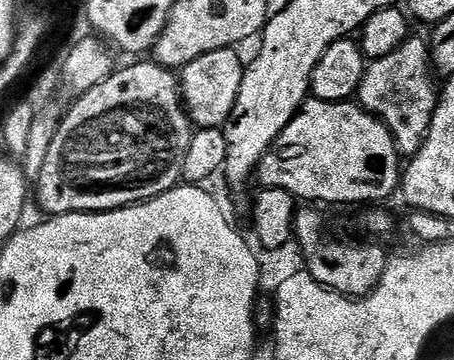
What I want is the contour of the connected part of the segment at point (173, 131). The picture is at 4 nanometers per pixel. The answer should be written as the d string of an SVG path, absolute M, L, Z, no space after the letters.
M135 60L132 66L124 70L116 69L97 88L78 95L71 106L71 111L58 123L53 142L49 145L46 153L45 164L41 167L41 174L33 182L33 198L39 201L39 206L44 210L44 215L54 216L56 214L93 214L100 210L120 210L122 206L134 206L136 202L148 202L150 198L161 196L166 190L174 190L180 185L183 176L183 165L185 164L185 152L189 148L189 140L193 133L193 123L187 117L187 111L181 97L181 82L174 69L161 66L154 60Z

